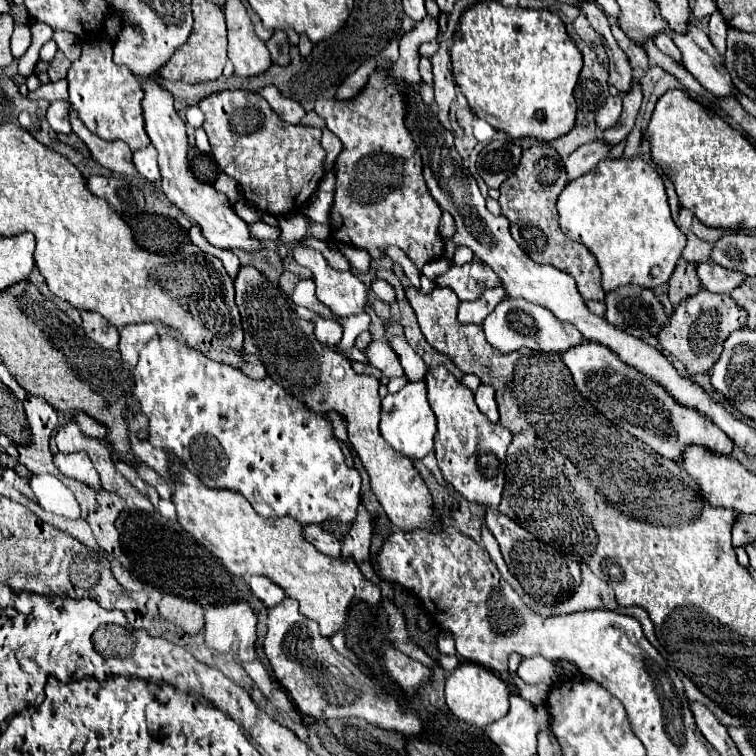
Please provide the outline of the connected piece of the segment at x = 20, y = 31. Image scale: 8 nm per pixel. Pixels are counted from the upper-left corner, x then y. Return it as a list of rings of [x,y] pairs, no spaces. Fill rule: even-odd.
[[[17,24],[15,30],[13,30],[13,38],[11,38],[11,52],[13,52],[13,56],[21,58],[27,52],[29,44],[31,44],[29,28],[23,26],[23,24]]]

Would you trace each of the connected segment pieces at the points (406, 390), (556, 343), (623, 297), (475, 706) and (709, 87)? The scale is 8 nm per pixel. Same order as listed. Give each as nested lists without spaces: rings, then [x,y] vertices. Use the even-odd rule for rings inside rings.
[[[407,382],[397,394],[387,394],[381,398],[381,422],[379,422],[381,436],[403,456],[407,458],[423,458],[433,450],[433,436],[437,432],[435,414],[427,402],[427,388],[425,382]]]
[[[507,298],[497,304],[497,308],[485,318],[483,330],[487,340],[493,348],[501,350],[503,354],[519,350],[519,348],[531,348],[531,350],[543,350],[543,352],[565,352],[581,342],[585,342],[583,334],[575,330],[575,326],[559,322],[547,308],[535,306],[525,300]]]
[[[625,284],[607,292],[605,304],[607,322],[637,338],[655,336],[667,322],[663,306],[655,294],[635,284]]]
[[[461,662],[445,680],[445,698],[449,710],[463,722],[473,726],[487,726],[509,712],[509,686],[495,672],[485,670],[473,662]]]
[[[697,24],[689,26],[689,34],[675,34],[673,30],[667,30],[667,34],[681,50],[683,66],[707,92],[711,92],[715,98],[735,96],[737,88],[733,88],[723,58]]]

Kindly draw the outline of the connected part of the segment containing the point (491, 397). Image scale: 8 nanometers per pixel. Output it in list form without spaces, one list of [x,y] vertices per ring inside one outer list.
[[[481,384],[475,392],[475,402],[479,406],[479,410],[491,420],[497,422],[499,420],[499,412],[497,412],[497,402],[495,402],[495,390],[489,384]]]

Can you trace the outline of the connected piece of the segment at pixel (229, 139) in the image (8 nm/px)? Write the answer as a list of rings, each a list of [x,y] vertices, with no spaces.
[[[221,90],[217,94],[209,94],[197,104],[203,114],[203,130],[209,136],[213,156],[221,170],[231,176],[239,186],[247,202],[255,204],[261,212],[283,216],[291,212],[301,212],[301,208],[309,202],[309,198],[315,194],[319,182],[325,176],[323,162],[325,162],[325,150],[321,146],[321,130],[319,128],[307,128],[303,124],[287,124],[283,122],[261,98],[261,94],[251,90]]]

